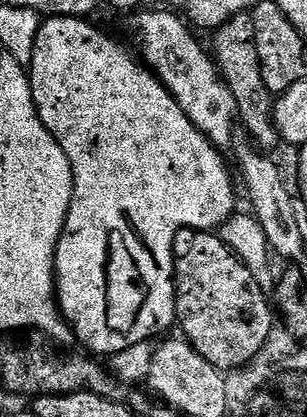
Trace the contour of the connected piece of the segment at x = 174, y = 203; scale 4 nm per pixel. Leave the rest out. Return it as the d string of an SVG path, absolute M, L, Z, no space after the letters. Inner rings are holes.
M47 16L45 20L41 22L39 27L39 33L37 39L35 39L35 49L31 55L31 63L28 66L28 76L30 78L30 86L33 89L34 102L38 107L38 114L40 119L44 123L44 127L48 127L48 131L56 139L56 143L60 143L60 147L64 151L64 155L68 155L70 160L70 166L74 172L74 194L72 195L72 203L70 204L70 210L66 216L66 225L62 228L62 234L58 240L58 250L54 256L54 268L55 268L55 294L58 298L59 308L62 311L63 318L71 325L72 333L78 337L79 341L88 349L91 354L100 356L107 355L107 357L113 357L115 354L120 353L136 344L149 342L152 336L158 335L171 326L174 327L177 322L177 284L176 278L173 274L174 271L174 247L175 239L178 232L182 229L196 229L199 231L214 231L217 230L222 224L224 224L231 215L236 212L236 205L234 205L234 181L230 178L230 169L226 166L226 161L221 157L219 146L213 145L201 131L197 129L192 123L192 119L188 119L188 115L184 115L184 111L180 107L180 103L176 103L176 99L166 89L166 84L155 74L151 73L146 68L145 64L133 52L129 53L120 42L114 37L109 37L102 29L97 29L96 26L90 22L90 19L86 17L51 17ZM78 224L86 225L107 225L110 229L78 229ZM108 285L116 285L116 297L110 297L110 291Z

